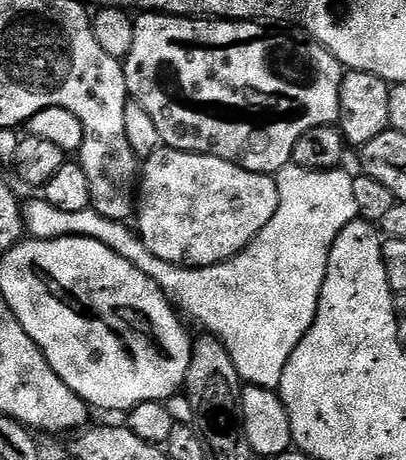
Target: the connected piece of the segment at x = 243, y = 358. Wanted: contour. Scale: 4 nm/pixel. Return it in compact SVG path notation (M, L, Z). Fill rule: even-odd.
M288 165L279 170L274 180L279 190L279 208L277 213L273 213L269 225L265 225L265 229L257 233L255 240L241 254L212 267L178 267L175 263L161 261L161 257L153 257L153 253L149 253L143 240L132 228L130 231L127 223L109 221L109 217L101 217L101 213L94 209L81 213L64 213L54 205L49 205L49 201L42 197L35 197L28 203L26 200L23 225L26 234L32 239L63 239L72 235L101 241L101 245L113 249L113 253L137 265L137 269L141 269L145 277L152 279L180 312L188 311L204 327L202 330L206 334L220 339L244 384L275 389L281 381L285 365L289 365L289 357L293 357L293 349L301 345L305 333L309 333L317 317L333 241L337 241L337 233L341 233L345 225L359 218L359 210L353 197L353 179L341 169L310 171Z

